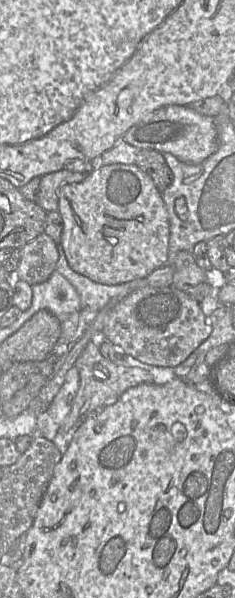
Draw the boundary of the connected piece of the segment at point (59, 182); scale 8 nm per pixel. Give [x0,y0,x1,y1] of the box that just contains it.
[37,168,89,212]

